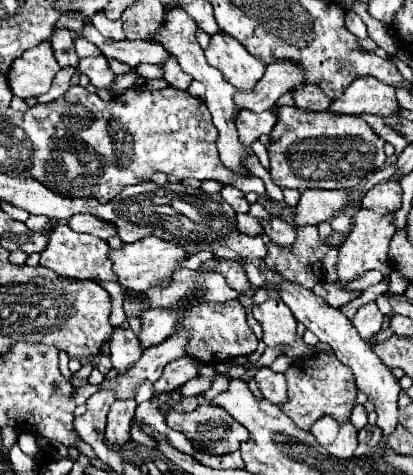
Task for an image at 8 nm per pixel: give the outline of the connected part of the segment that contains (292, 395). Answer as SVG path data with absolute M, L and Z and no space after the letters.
M315 352L311 358L291 364L291 368L285 372L287 376L287 396L289 400L281 404L279 408L289 416L299 428L311 428L315 420L319 420L323 414L331 414L337 420L345 422L351 414L351 408L355 404L357 386L355 378L349 366L341 364L335 356L325 352Z

